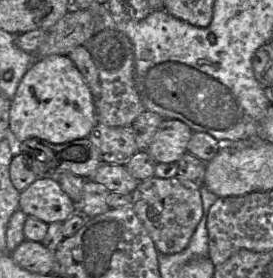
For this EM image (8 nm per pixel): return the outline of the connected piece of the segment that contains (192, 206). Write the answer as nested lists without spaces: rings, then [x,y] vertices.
[[[152,176],[132,192],[132,208],[153,240],[158,253],[175,254],[186,248],[203,214],[199,188],[189,188],[177,176]]]

